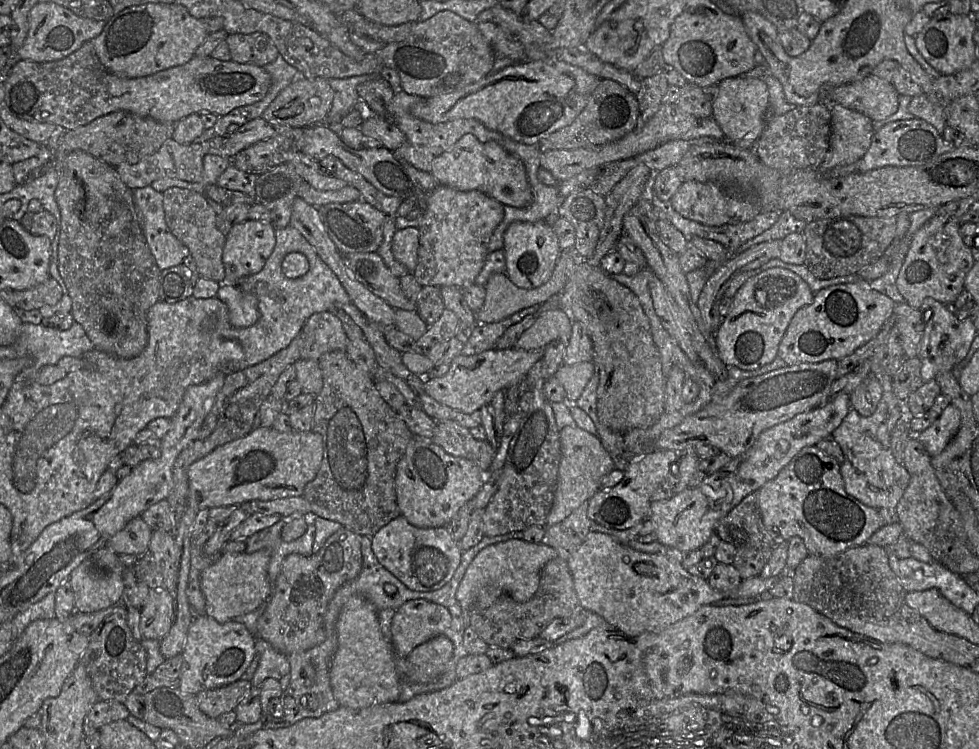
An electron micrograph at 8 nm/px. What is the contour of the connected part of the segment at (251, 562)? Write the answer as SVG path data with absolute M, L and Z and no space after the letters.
M260 549L253 553L224 553L221 558L200 574L200 588L206 600L205 614L219 623L225 623L256 610L271 596L268 576L270 551Z

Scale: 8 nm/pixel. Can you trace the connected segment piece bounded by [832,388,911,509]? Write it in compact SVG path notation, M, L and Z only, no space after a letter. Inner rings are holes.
M893 388L889 392L882 390L881 400L871 416L864 417L851 409L832 433L844 454L840 471L845 490L866 506L895 508L910 482L910 473L895 459L891 447L891 435L901 416L900 404Z

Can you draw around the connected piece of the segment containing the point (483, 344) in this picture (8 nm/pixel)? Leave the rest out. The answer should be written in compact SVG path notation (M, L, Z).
M531 306L494 323L477 323L473 329L470 338L464 344L463 355L474 355L481 352L494 349L497 340L512 325L520 322L527 315L537 312L539 306Z

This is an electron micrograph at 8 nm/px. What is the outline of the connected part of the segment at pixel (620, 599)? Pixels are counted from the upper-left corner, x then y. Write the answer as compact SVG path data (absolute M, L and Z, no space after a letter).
M590 532L582 543L567 558L574 588L582 609L601 616L616 630L637 636L642 633L659 633L670 625L693 614L704 605L713 605L724 598L758 599L768 596L769 590L779 581L781 576L761 578L759 576L743 579L736 592L720 592L698 576L690 574L683 565L665 555L648 554L637 551L619 542L609 535Z

